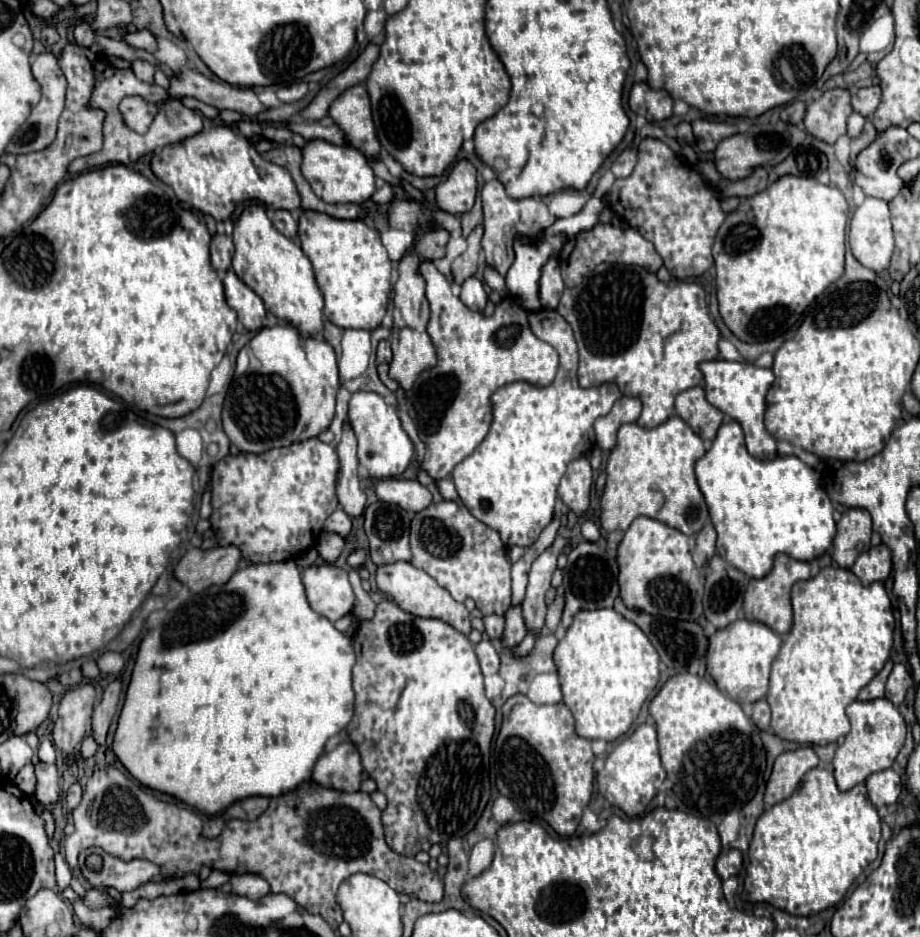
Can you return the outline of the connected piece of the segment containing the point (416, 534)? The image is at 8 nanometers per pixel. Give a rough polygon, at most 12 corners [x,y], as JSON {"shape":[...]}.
{"shape":[[462,503],[410,525],[412,565],[456,601],[510,609],[500,535]]}

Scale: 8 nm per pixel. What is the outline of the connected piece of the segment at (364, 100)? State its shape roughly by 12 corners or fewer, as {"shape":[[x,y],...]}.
{"shape":[[366,85],[346,89],[328,113],[354,149],[378,157]]}

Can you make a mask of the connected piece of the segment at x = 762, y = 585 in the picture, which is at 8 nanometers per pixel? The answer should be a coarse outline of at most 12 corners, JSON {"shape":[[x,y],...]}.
{"shape":[[788,555],[752,579],[744,617],[774,633],[792,627],[790,591],[810,579],[810,563]]}

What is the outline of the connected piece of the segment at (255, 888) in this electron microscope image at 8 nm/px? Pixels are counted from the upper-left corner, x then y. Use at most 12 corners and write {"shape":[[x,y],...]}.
{"shape":[[252,873],[232,875],[230,893],[260,899],[270,885]]}

